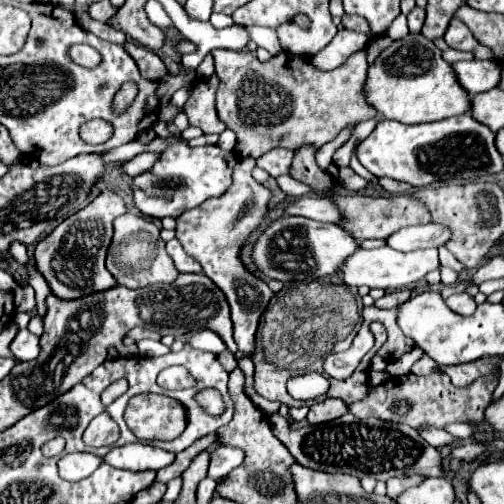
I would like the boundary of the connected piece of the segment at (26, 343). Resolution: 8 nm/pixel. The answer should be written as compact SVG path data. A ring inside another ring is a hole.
M22 329L10 343L10 351L18 361L32 361L40 353L40 339L32 335L28 329Z

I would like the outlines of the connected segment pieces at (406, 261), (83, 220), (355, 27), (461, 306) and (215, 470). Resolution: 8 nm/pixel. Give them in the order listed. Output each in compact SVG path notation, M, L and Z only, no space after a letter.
M380 247L380 249L360 249L356 251L356 255L352 255L352 259L348 259L348 263L344 263L340 277L348 283L348 285L368 285L368 287L380 287L386 291L396 291L396 289L404 289L412 283L418 283L420 279L424 279L426 273L438 269L438 249L418 249L418 251L396 251L392 247Z
M102 191L100 197L94 199L86 209L62 221L46 239L38 243L34 253L36 267L58 299L72 301L96 291L108 291L110 287L118 285L118 281L106 269L106 255L114 235L112 221L124 213L126 205L122 207L122 199L112 191Z
M344 15L342 25L350 31L368 31L368 21L358 15Z
M454 293L446 299L446 303L448 303L448 307L452 307L452 311L456 311L460 315L470 315L476 309L476 301L468 293Z
M222 445L220 449L216 449L210 455L210 469L208 469L208 477L210 479L222 479L224 475L228 475L232 469L236 469L242 461L244 461L244 451L238 447L228 447Z

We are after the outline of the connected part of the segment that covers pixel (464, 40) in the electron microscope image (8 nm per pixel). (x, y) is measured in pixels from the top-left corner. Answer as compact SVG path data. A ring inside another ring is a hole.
M456 17L452 19L446 35L444 35L444 41L452 47L452 49L458 49L458 51L470 51L474 53L474 59L494 59L490 47L478 43L472 35L472 31L460 23Z

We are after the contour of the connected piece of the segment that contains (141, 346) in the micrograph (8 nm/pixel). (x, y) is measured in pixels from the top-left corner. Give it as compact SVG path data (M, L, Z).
M144 339L137 343L140 356L143 357L159 357L170 352L170 348L163 345L160 341Z

